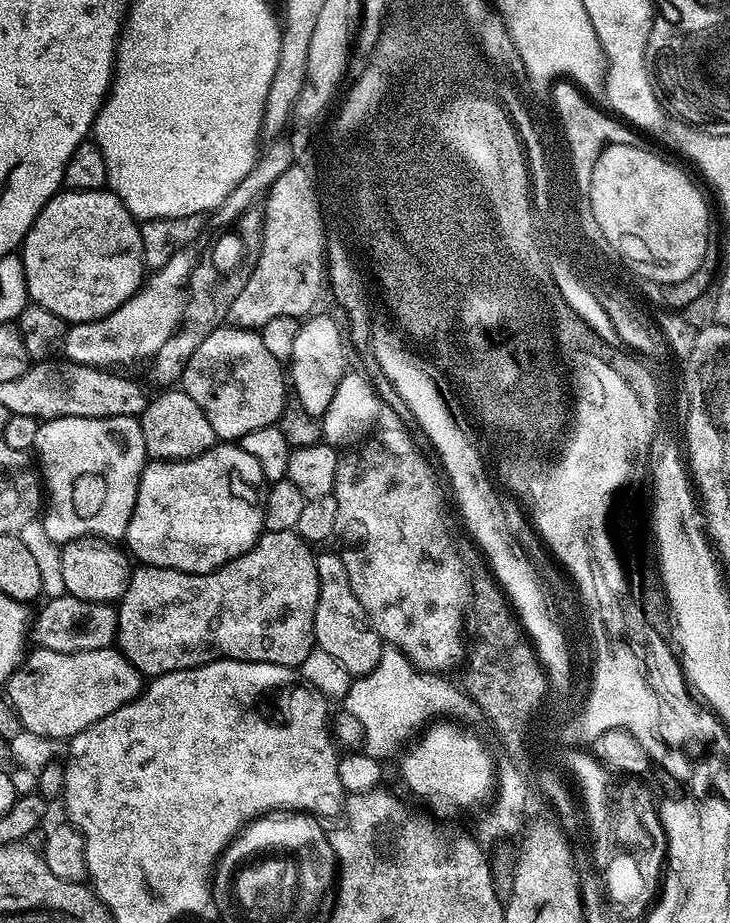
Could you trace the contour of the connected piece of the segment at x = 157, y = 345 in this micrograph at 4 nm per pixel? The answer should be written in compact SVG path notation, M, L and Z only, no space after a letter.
M145 279L146 290L142 294L137 292L118 310L114 310L109 316L103 316L100 320L91 320L85 324L73 324L64 333L62 341L62 352L65 352L67 359L73 364L84 364L86 367L103 368L107 370L124 370L122 368L132 368L135 364L140 364L143 360L151 361L166 346L166 342L178 331L183 319L186 307L186 289L182 286L170 288L168 290L156 290L150 288L152 281Z

